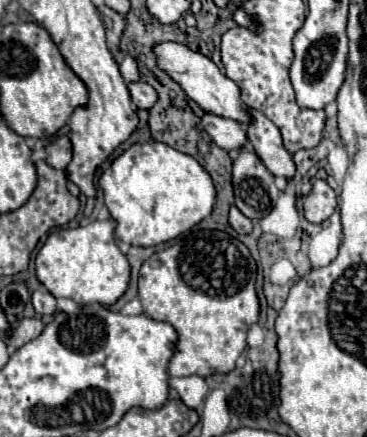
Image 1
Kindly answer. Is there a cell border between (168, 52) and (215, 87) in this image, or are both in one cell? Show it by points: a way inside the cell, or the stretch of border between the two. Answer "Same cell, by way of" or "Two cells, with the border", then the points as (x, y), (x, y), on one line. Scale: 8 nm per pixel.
Same cell, by way of (201, 75)

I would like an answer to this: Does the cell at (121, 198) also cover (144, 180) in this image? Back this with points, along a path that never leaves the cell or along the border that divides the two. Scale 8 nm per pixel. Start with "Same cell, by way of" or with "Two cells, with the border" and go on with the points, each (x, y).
Same cell, by way of (121, 193)

